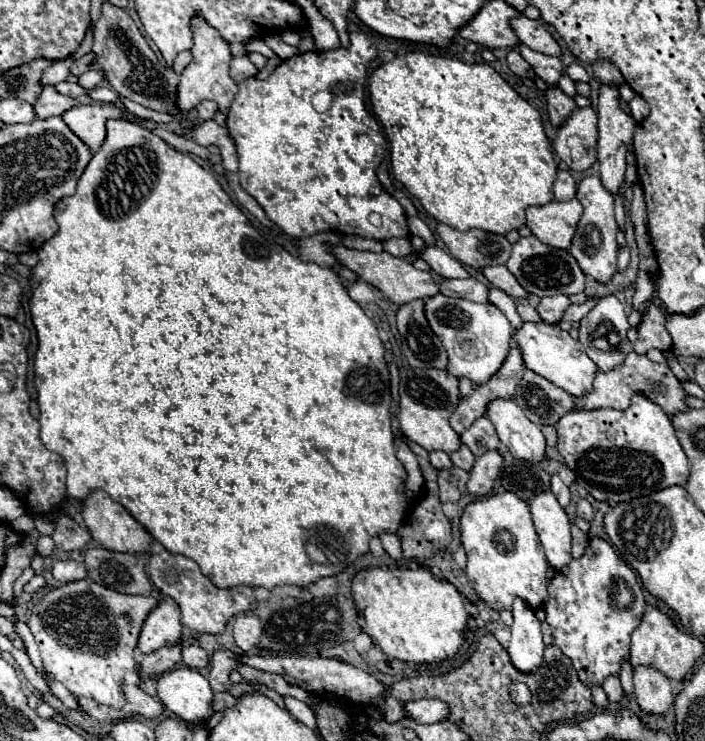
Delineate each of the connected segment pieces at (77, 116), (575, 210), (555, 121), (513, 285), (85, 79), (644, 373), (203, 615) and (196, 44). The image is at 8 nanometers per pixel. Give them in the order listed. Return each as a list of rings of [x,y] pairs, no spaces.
[[[91,103],[91,105],[75,105],[65,111],[63,121],[67,127],[95,153],[105,139],[105,121],[107,119],[129,119],[139,121],[133,113],[121,111],[109,103]]]
[[[577,199],[561,203],[551,201],[547,205],[527,209],[527,227],[537,239],[541,239],[541,243],[567,249],[571,245],[581,213],[583,207]]]
[[[551,87],[547,91],[547,111],[549,111],[549,119],[551,119],[551,125],[555,129],[559,129],[565,119],[577,109],[575,101],[571,97],[567,97],[561,89],[557,87]]]
[[[491,265],[483,269],[483,275],[499,289],[503,289],[513,299],[529,299],[529,293],[517,283],[513,273],[505,265]]]
[[[93,67],[93,69],[89,69],[87,73],[83,73],[83,75],[79,77],[79,85],[83,85],[85,89],[93,89],[93,87],[97,87],[103,79],[105,79],[105,73],[103,73],[99,67]]]
[[[629,353],[625,363],[617,365],[615,369],[603,373],[599,371],[593,383],[593,391],[585,397],[575,399],[575,405],[581,409],[599,409],[599,407],[611,407],[611,409],[627,409],[631,403],[631,397],[635,393],[641,393],[643,397],[647,397],[649,401],[657,403],[667,415],[677,415],[681,411],[687,411],[689,407],[685,405],[685,389],[681,385],[681,381],[673,375],[673,371],[669,369],[669,365],[665,363],[653,363],[651,359],[647,359],[645,355],[637,355],[637,353]]]
[[[161,551],[151,555],[149,569],[151,581],[155,583],[157,591],[169,599],[173,599],[181,609],[181,623],[193,631],[217,635],[225,631],[225,625],[231,617],[239,613],[253,611],[257,607],[257,599],[251,587],[239,585],[233,589],[219,589],[215,587],[199,569],[199,565],[183,555],[171,555],[169,551]]]
[[[197,15],[191,19],[191,31],[193,31],[193,47],[191,47],[193,59],[181,73],[181,81],[179,81],[179,89],[177,89],[179,109],[187,113],[199,101],[211,99],[219,105],[221,113],[227,113],[227,109],[233,101],[233,95],[237,93],[237,83],[229,75],[229,63],[231,63],[229,43],[225,43],[225,39],[221,39],[221,33],[215,27],[209,27],[209,23],[205,23],[205,19],[201,19]]]

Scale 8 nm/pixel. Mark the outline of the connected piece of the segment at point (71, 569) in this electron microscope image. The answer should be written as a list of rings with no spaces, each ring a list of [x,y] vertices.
[[[55,559],[53,561],[53,567],[51,567],[51,573],[57,581],[61,583],[69,583],[69,581],[75,581],[75,579],[85,579],[87,577],[87,571],[85,571],[85,565],[83,563],[77,563],[73,559],[69,561],[61,561],[61,559]]]

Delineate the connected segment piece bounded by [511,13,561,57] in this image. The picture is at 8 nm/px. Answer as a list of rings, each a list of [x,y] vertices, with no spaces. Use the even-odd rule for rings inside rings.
[[[523,13],[519,17],[515,17],[511,21],[511,27],[515,29],[517,37],[521,43],[525,43],[527,47],[545,53],[545,55],[555,55],[561,57],[561,47],[559,43],[553,39],[553,35],[543,27],[541,21],[533,21],[529,17],[525,17]]]

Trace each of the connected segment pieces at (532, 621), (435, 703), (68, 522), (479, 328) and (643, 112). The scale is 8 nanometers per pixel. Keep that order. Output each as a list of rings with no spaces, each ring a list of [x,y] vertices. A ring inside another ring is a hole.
[[[515,599],[513,603],[513,619],[507,653],[521,673],[531,673],[543,659],[545,643],[541,639],[541,623],[537,621],[535,611],[521,599]]]
[[[441,699],[411,701],[411,703],[405,703],[405,709],[407,709],[407,715],[417,723],[439,723],[449,715],[449,707]]]
[[[61,517],[57,521],[51,539],[55,541],[55,547],[61,551],[75,551],[75,549],[83,549],[89,543],[91,535],[87,529],[79,527],[71,517]]]
[[[435,295],[435,297],[429,297],[425,299],[425,317],[427,317],[427,323],[429,327],[433,329],[433,333],[441,339],[447,355],[449,355],[449,365],[447,365],[447,371],[461,379],[461,377],[467,377],[469,381],[473,383],[485,383],[489,381],[503,365],[507,353],[509,353],[509,345],[511,345],[511,339],[513,339],[513,327],[509,325],[507,317],[491,303],[473,303],[473,301],[467,301],[467,299],[453,299],[453,297],[447,297],[447,295]]]
[[[635,95],[635,99],[629,103],[629,109],[631,109],[631,117],[637,123],[643,121],[649,115],[649,103],[643,97],[639,97],[639,95]]]

